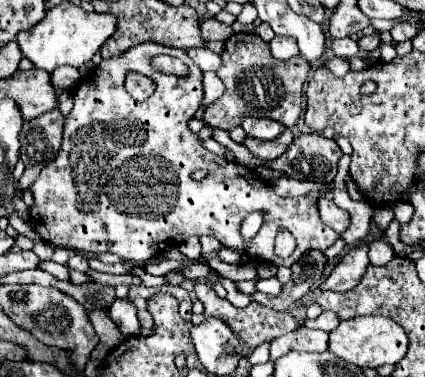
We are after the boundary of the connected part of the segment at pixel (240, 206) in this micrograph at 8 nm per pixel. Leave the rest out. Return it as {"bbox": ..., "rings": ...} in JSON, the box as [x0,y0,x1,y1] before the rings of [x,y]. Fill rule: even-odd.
{"bbox":[31,43,339,267],"rings":[[[141,43],[125,51],[123,55],[105,59],[99,67],[95,67],[73,91],[73,111],[65,119],[65,133],[63,145],[57,157],[43,167],[37,181],[31,185],[33,191],[33,205],[31,205],[31,225],[43,237],[43,241],[53,243],[55,247],[67,249],[81,249],[81,251],[95,251],[95,253],[117,253],[123,259],[145,261],[163,253],[179,243],[183,243],[191,235],[211,235],[223,245],[231,249],[239,249],[249,253],[251,257],[259,257],[263,261],[271,261],[275,265],[291,267],[305,251],[309,249],[327,249],[339,237],[333,229],[325,227],[319,219],[317,205],[313,199],[295,197],[285,199],[273,193],[269,183],[263,183],[251,169],[235,165],[227,159],[221,159],[207,149],[201,147],[195,133],[189,131],[187,121],[195,115],[203,101],[203,73],[197,65],[187,57],[185,49],[165,47],[159,43]],[[151,55],[171,55],[181,59],[189,75],[165,75],[157,73],[151,67]],[[127,71],[143,73],[153,79],[155,93],[145,101],[133,101],[133,97],[125,89],[125,75]],[[195,171],[207,171],[207,177],[197,181],[191,175]],[[263,209],[265,223],[261,225],[259,233],[253,241],[245,241],[239,233],[241,221],[247,213]],[[285,227],[297,239],[297,247],[291,257],[281,259],[275,255],[275,235]]]}

